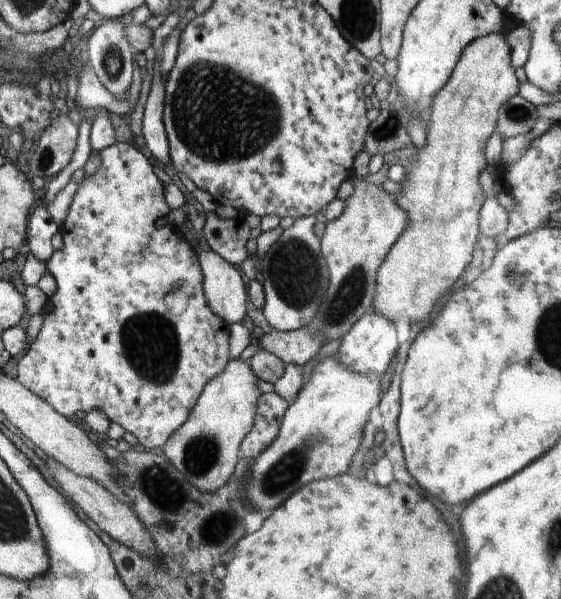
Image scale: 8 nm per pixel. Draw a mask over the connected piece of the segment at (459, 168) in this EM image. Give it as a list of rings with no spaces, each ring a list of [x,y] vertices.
[[[506,25],[500,34],[486,34],[464,48],[448,82],[440,88],[440,92],[436,92],[432,100],[431,114],[427,121],[426,146],[412,156],[411,163],[406,168],[406,182],[402,183],[406,186],[402,186],[402,191],[394,196],[396,204],[408,214],[408,226],[398,236],[378,269],[371,306],[378,314],[394,323],[405,314],[409,324],[422,322],[425,325],[434,304],[452,288],[470,264],[474,245],[480,234],[479,210],[486,198],[478,180],[479,174],[488,164],[484,157],[486,142],[496,130],[500,106],[518,94],[520,85],[515,68],[510,62],[510,48],[506,42],[506,33],[510,29]]]

